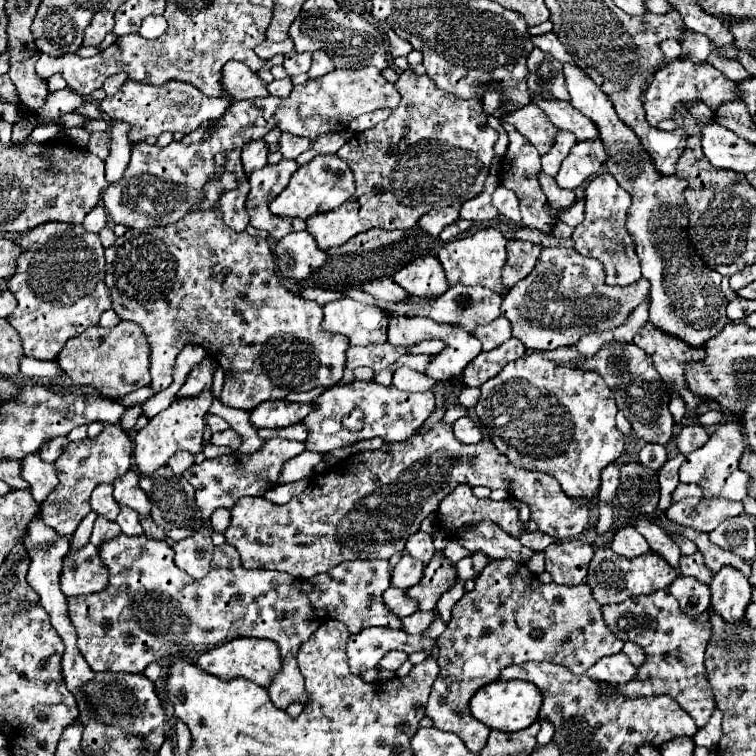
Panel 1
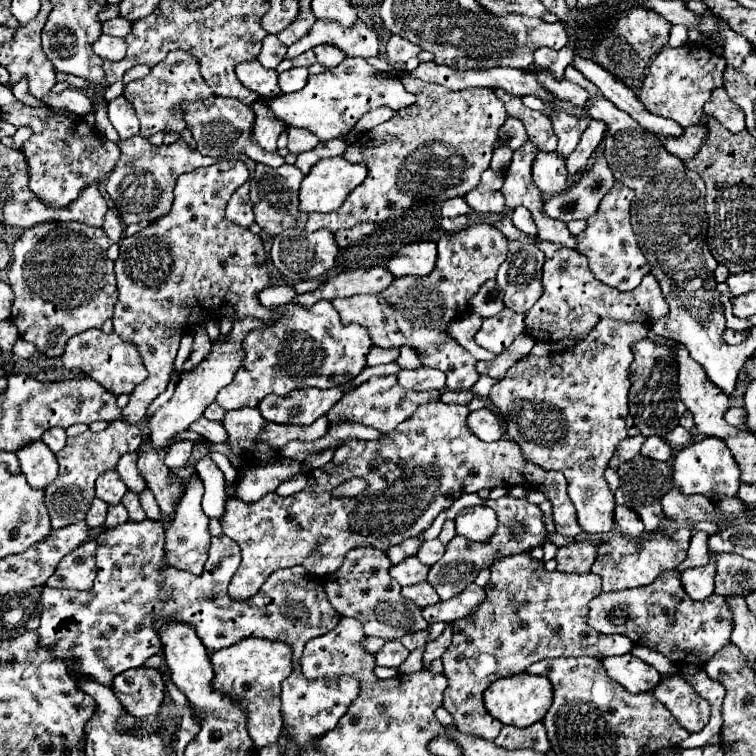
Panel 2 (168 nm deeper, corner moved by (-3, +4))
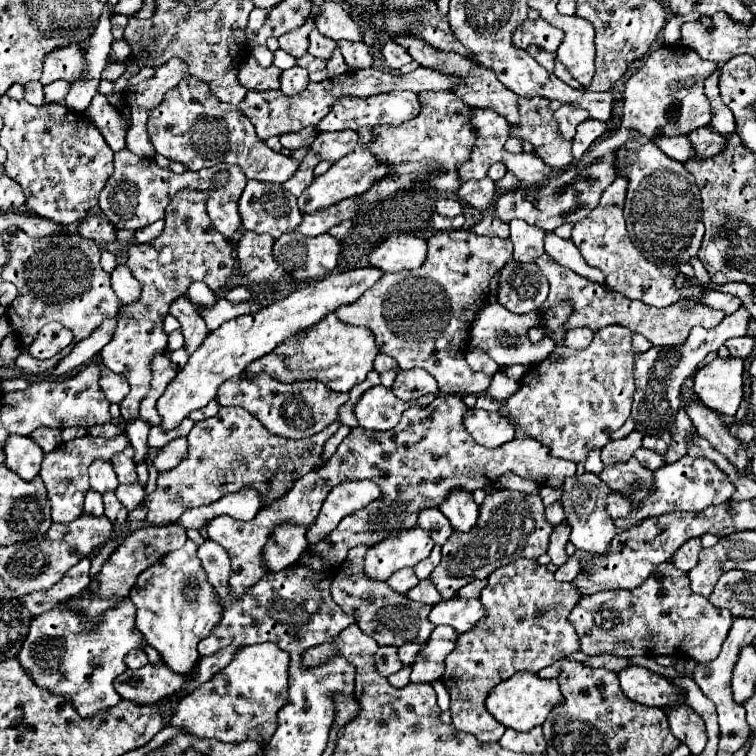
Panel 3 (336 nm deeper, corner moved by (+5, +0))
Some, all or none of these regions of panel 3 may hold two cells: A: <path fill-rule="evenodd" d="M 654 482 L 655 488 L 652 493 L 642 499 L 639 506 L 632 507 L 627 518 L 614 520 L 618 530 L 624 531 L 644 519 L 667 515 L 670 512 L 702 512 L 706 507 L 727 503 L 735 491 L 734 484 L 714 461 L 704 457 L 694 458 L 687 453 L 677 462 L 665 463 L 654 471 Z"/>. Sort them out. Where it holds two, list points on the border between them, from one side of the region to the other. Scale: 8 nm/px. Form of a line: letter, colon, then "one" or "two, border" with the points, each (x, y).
A: one

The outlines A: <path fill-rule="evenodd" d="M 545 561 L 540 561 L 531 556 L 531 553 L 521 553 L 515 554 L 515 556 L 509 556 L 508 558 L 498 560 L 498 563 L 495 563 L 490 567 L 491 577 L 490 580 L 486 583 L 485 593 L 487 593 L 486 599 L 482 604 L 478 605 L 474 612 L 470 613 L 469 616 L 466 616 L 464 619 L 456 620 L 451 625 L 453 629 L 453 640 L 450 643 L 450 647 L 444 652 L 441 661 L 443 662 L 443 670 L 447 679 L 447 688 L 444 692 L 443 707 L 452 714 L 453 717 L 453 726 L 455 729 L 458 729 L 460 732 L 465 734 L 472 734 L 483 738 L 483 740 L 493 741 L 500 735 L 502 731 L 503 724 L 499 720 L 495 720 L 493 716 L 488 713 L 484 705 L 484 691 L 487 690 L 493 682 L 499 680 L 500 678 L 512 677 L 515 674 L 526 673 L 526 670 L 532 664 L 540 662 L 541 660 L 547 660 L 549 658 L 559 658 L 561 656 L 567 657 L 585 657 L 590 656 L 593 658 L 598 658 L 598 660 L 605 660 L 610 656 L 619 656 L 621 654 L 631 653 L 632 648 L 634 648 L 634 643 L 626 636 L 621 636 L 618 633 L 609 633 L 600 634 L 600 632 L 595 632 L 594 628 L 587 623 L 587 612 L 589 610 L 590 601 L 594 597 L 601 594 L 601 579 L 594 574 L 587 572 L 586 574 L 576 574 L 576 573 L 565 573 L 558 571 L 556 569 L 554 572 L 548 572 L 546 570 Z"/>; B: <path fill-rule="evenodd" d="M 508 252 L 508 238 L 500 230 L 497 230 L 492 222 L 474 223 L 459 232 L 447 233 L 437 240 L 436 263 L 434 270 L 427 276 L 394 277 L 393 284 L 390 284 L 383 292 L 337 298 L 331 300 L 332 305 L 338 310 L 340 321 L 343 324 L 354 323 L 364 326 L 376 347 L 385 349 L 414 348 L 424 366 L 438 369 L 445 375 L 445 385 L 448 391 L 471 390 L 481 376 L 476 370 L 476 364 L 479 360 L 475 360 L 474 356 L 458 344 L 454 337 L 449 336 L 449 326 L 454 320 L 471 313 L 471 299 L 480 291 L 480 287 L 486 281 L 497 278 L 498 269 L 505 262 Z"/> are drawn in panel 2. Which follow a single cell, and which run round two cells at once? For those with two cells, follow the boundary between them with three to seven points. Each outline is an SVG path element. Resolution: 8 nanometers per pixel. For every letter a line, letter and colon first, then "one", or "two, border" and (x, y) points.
A: one
B: one

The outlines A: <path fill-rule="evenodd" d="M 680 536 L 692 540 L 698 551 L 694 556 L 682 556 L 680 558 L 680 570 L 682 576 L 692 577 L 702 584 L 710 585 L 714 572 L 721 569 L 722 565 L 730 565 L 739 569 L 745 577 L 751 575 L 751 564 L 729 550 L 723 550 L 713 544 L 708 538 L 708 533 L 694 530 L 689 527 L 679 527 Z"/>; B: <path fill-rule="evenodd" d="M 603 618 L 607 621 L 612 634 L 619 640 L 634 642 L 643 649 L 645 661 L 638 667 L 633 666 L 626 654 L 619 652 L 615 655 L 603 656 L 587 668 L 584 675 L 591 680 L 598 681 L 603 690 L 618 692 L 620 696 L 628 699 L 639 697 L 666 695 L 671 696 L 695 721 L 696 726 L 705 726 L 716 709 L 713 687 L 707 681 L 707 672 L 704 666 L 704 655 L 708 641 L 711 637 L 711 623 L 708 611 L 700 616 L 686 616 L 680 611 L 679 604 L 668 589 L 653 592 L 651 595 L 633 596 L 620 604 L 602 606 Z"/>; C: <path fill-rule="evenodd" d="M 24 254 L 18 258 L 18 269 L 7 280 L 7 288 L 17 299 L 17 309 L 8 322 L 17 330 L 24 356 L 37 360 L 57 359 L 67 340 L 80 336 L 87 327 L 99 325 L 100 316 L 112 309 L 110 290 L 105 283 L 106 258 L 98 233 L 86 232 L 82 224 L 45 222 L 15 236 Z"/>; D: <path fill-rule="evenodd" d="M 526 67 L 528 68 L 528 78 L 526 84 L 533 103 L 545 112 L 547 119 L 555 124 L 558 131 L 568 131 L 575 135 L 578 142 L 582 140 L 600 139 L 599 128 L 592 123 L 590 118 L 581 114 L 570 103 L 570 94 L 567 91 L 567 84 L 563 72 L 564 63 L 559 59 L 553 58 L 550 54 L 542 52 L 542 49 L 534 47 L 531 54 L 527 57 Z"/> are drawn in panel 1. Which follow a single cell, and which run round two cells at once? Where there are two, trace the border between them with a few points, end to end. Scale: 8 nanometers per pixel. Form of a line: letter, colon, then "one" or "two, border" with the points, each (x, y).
A: two, border (698, 550), (704, 563), (713, 573)
B: two, border (638, 667), (635, 675), (625, 682), (598, 681)
C: one
D: two, border (532, 97), (540, 94), (547, 99), (553, 98), (569, 102)

